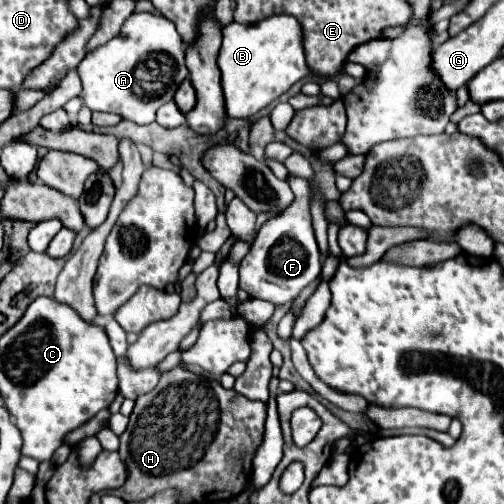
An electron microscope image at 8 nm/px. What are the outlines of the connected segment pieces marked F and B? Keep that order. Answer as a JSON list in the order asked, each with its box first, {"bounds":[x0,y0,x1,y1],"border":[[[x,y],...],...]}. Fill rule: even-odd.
[{"bounds":[239,174,321,306],"border":[[[289,174],[287,182],[295,194],[291,208],[287,208],[283,216],[275,216],[261,226],[249,254],[241,260],[239,268],[241,274],[239,288],[245,290],[251,298],[267,300],[273,302],[275,306],[293,302],[299,296],[299,292],[321,272],[321,252],[315,242],[311,214],[309,214],[309,202],[311,202],[309,182],[295,174]]]},{"bounds":[219,14,315,118],"border":[[[289,14],[269,16],[257,24],[231,22],[225,26],[219,68],[229,118],[251,118],[301,78],[315,78],[305,62],[303,28]]]}]

